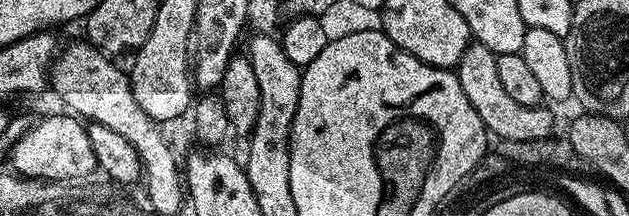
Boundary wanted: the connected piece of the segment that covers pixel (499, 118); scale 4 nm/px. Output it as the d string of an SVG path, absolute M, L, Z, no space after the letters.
M475 40L469 42L466 52L462 54L462 60L454 68L454 73L462 84L462 92L466 92L466 100L478 112L482 124L488 130L489 135L500 140L542 140L553 137L552 114L545 108L533 108L518 104L518 100L506 93L502 88L502 80L498 80L498 64L496 56L490 48L486 48Z

